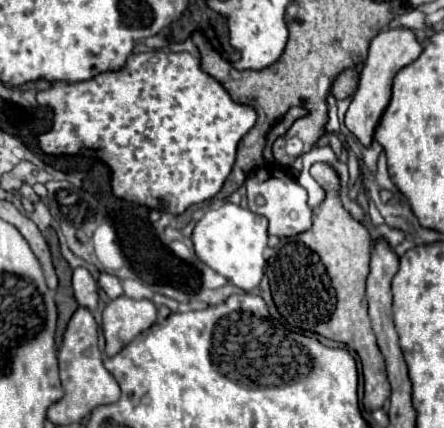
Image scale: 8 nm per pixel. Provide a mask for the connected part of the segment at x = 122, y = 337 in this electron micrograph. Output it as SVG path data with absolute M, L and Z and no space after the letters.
M126 296L110 300L102 312L106 354L118 354L136 334L154 324L156 314L158 310L152 300L132 300Z

